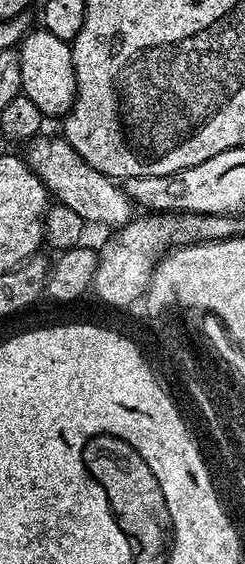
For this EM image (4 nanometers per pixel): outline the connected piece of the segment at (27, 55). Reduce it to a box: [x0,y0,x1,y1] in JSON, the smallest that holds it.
[17,26,75,118]

